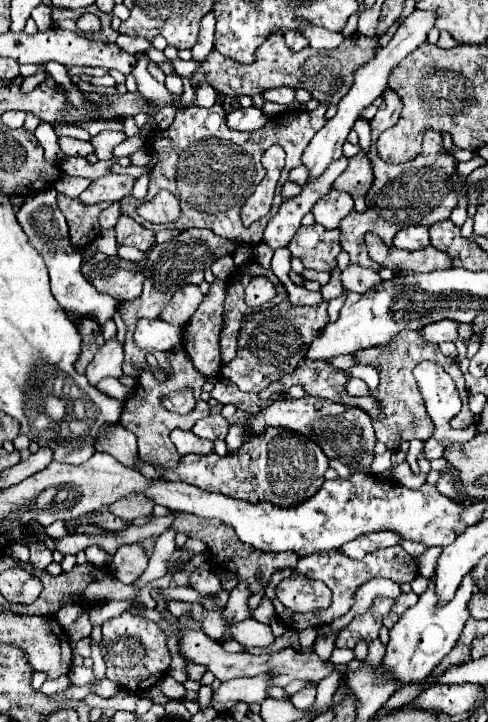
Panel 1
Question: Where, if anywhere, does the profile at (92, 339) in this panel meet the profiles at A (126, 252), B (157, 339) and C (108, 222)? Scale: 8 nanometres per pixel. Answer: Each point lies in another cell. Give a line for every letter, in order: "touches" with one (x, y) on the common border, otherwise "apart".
A: apart
B: apart
C: apart

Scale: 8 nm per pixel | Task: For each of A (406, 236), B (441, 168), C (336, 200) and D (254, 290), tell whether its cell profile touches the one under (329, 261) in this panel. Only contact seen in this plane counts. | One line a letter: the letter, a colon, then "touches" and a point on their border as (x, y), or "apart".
A: apart
B: touches (339, 238)
C: touches (326, 227)
D: apart

